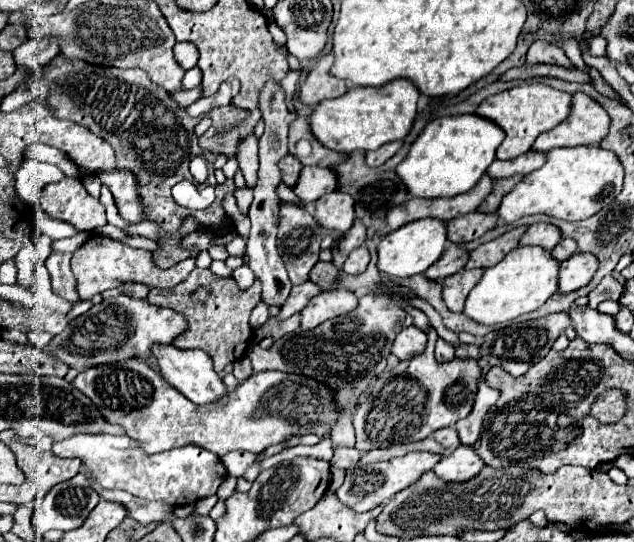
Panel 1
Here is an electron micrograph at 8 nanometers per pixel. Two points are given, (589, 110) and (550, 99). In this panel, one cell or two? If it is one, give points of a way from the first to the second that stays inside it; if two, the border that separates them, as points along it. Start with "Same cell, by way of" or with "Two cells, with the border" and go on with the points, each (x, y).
Two cells, with the border (532, 150), (535, 139), (541, 133), (553, 129), (553, 127), (556, 127), (567, 118), (567, 115), (571, 112), (572, 96)

